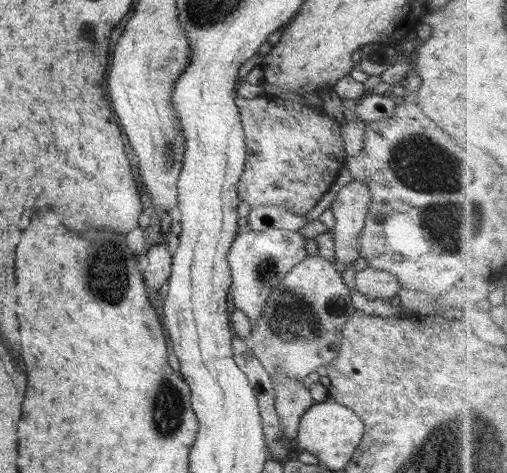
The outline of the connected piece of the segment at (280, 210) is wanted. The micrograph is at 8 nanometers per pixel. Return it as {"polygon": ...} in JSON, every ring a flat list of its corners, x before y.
{"polygon":[[277,204,252,208,246,218,251,231,261,231,273,227,295,232,308,224,306,216,292,214,284,206]]}

